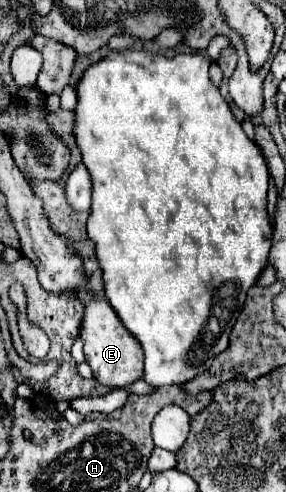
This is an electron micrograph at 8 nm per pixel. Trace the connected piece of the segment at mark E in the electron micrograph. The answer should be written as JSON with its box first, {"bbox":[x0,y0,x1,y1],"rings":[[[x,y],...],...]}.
{"bbox":[80,297,144,387],"rings":[[[92,297],[84,307],[84,317],[80,325],[80,337],[84,341],[86,363],[94,371],[94,379],[106,387],[128,387],[142,377],[144,353],[140,343],[126,331],[118,315],[102,297]]]}

